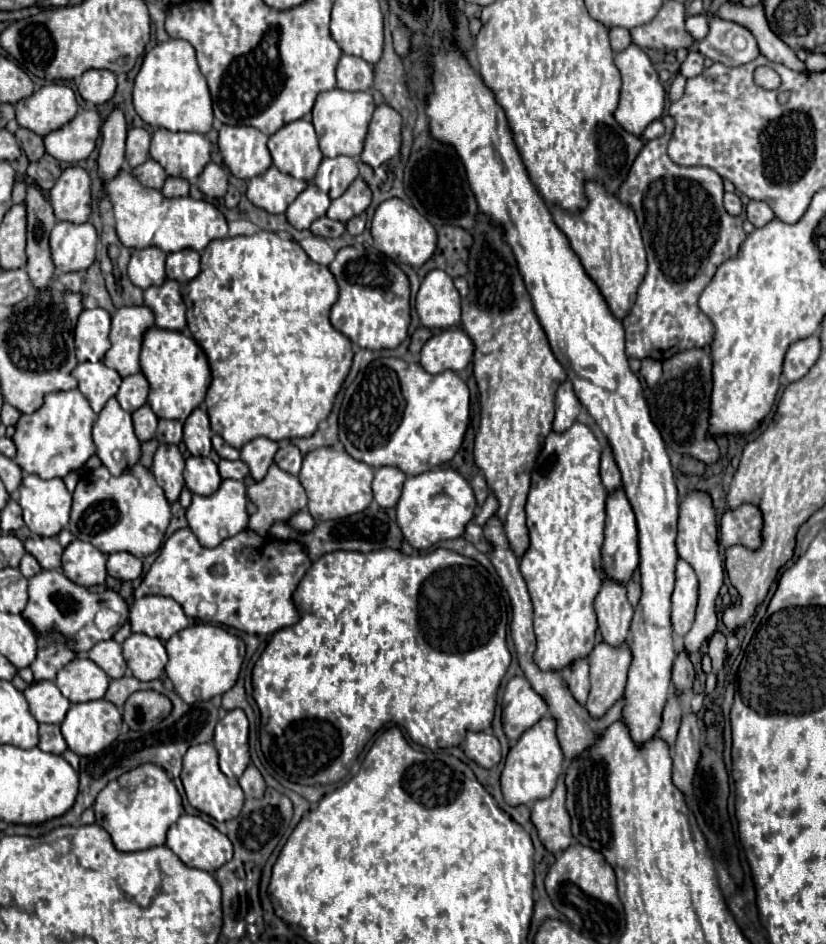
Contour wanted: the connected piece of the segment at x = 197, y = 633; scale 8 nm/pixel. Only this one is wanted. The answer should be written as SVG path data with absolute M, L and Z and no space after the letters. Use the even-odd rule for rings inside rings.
M200 623L182 629L174 637L166 641L168 651L168 663L166 663L166 675L174 685L174 691L186 701L210 701L216 695L224 695L228 689L234 687L244 655L246 645L240 637L228 633L222 627Z

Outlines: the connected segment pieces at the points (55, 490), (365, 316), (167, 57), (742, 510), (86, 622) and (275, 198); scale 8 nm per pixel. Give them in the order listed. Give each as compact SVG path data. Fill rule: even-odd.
M24 475L16 493L24 511L28 529L42 537L56 537L68 527L72 493L68 493L62 479L38 479L38 475Z
M344 247L330 263L330 271L340 287L340 297L330 313L334 329L362 349L396 349L406 339L410 325L410 281L400 267L376 249Z
M182 39L158 43L146 53L134 81L134 107L144 123L168 131L196 131L206 135L212 129L214 113L206 79L196 63L194 47Z
M744 503L736 509L726 507L720 519L720 545L722 547L744 545L756 551L762 545L762 527L764 519L758 505Z
M40 571L38 575L28 579L28 605L22 611L22 617L28 619L36 629L46 631L46 629L56 629L62 631L68 637L78 637L78 641L68 641L70 647L78 653L90 651L98 641L110 639L118 627L112 627L110 631L100 631L94 623L94 617L100 609L112 609L122 617L122 623L128 619L128 605L124 599L114 593L114 591L104 591L104 593L90 593L88 589L72 583L62 571Z
M270 167L262 175L248 181L246 197L252 205L268 213L284 213L286 207L306 189L306 185L306 181L282 175L276 167Z

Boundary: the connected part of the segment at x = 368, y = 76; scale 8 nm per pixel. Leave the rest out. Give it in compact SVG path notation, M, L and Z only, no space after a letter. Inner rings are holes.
M342 55L338 69L336 69L336 79L338 79L338 89L344 91L366 91L372 87L372 77L374 77L374 67L366 63L360 57L354 55Z

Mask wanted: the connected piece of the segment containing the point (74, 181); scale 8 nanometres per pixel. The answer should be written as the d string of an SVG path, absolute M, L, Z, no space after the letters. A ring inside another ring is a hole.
M68 167L62 171L50 189L50 203L58 221L86 223L90 217L92 179L82 167Z

